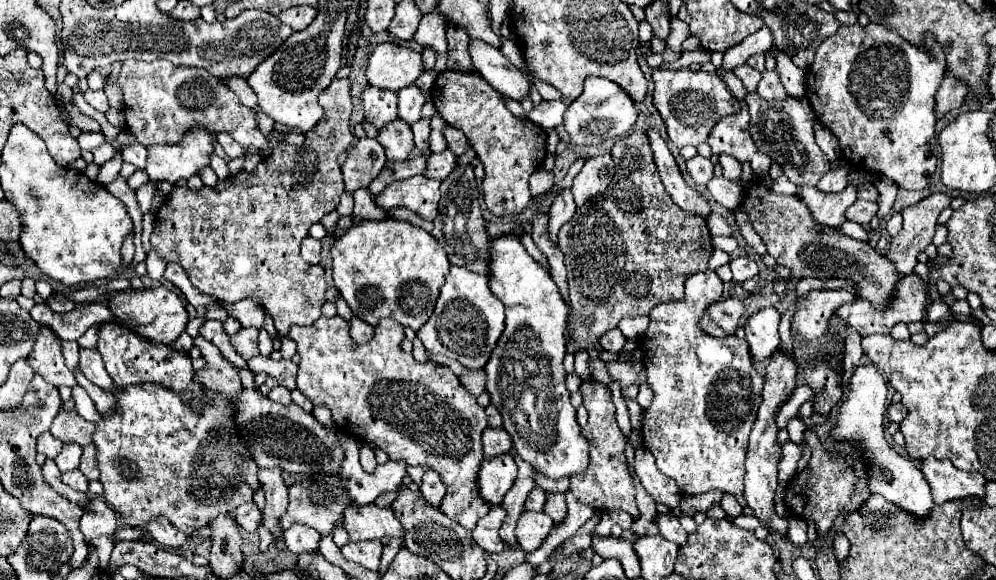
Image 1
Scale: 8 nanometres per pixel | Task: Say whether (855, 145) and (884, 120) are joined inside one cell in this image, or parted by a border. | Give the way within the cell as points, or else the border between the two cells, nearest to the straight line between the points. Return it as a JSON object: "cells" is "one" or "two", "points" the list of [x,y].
{"cells":"one","points":[[872,134]]}

